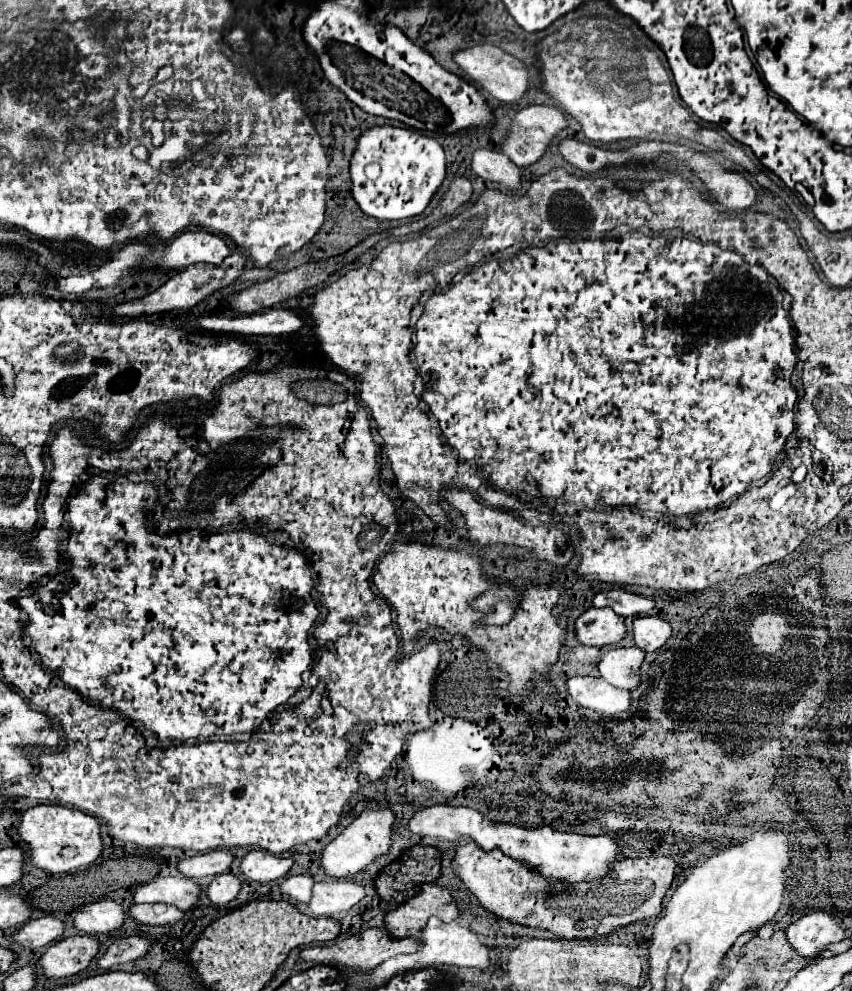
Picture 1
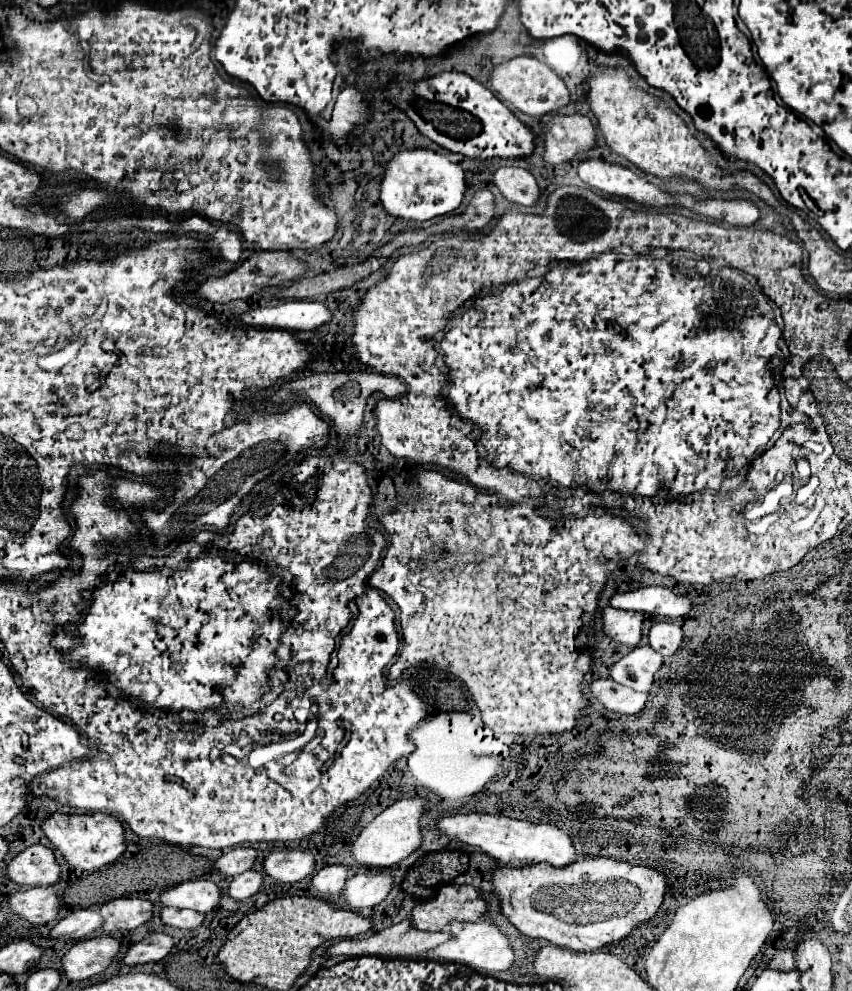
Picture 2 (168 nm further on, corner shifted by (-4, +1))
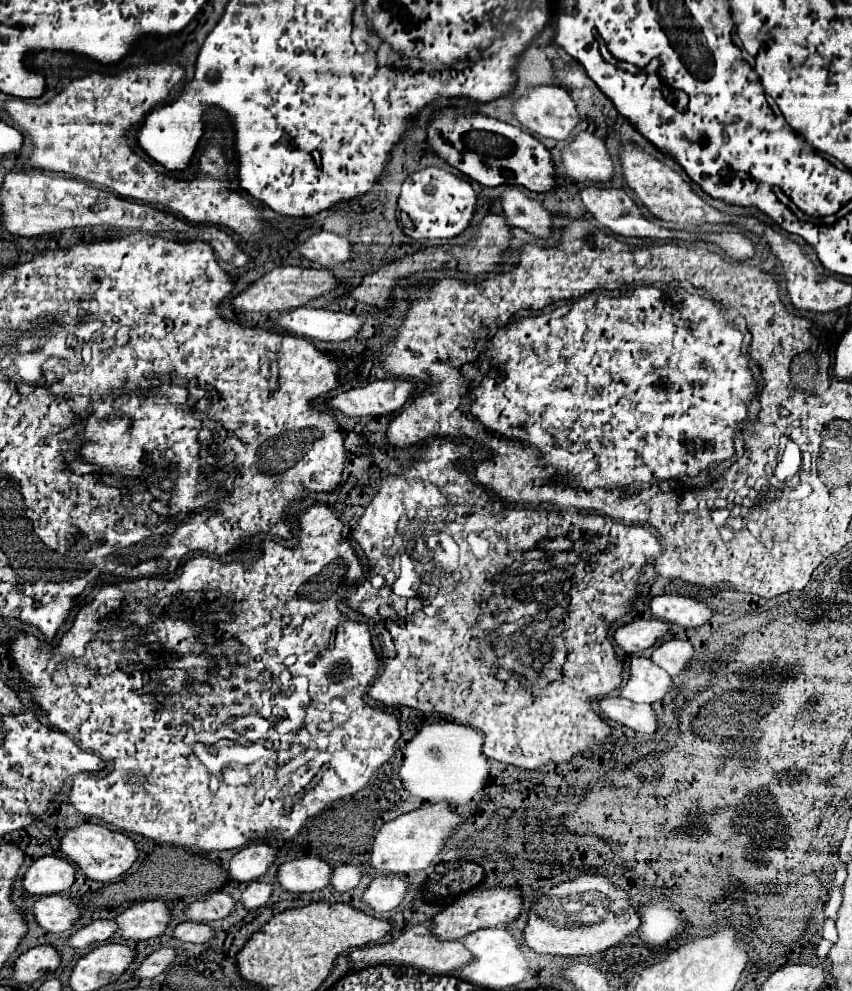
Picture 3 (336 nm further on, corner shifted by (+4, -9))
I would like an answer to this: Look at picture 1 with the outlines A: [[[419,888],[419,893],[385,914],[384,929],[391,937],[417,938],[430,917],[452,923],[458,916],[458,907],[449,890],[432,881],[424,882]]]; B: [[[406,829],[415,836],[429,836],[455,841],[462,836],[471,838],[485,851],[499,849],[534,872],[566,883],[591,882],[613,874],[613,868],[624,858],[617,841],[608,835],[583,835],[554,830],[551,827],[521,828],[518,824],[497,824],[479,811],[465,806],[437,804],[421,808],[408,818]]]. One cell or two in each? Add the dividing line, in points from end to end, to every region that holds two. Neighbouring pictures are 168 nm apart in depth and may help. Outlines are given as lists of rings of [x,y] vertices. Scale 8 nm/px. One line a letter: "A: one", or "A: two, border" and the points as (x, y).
A: one
B: one

